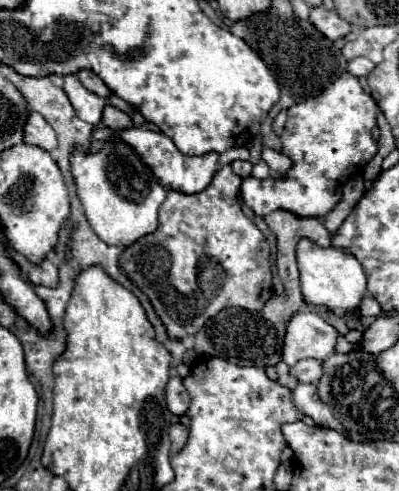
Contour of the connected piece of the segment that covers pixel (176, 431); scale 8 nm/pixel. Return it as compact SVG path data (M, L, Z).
M182 424L170 426L170 442L172 442L170 450L172 450L172 454L180 452L184 448L186 440L188 440L188 428L186 426L182 426Z

